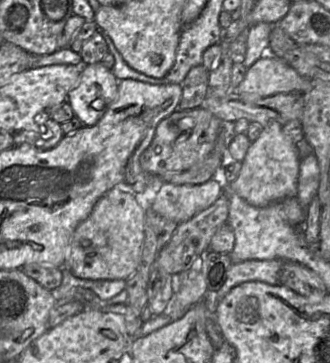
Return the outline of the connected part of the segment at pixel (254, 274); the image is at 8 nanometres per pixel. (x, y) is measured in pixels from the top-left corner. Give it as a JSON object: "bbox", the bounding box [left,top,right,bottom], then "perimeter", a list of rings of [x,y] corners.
{"bbox":[205,260,282,315],"perimeter":[[[247,260],[231,264],[223,285],[217,292],[207,292],[205,301],[207,310],[215,315],[218,303],[232,288],[249,281],[259,281],[269,285],[280,285],[279,274],[282,263],[280,260]]]}

